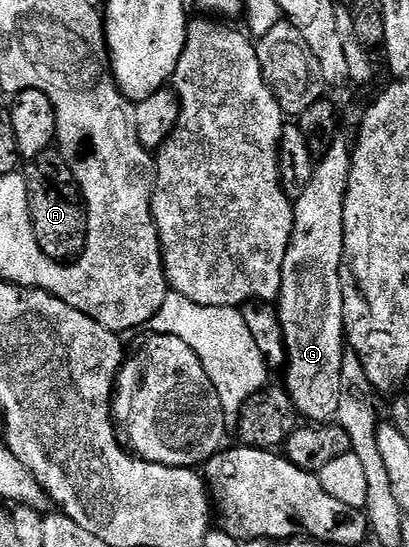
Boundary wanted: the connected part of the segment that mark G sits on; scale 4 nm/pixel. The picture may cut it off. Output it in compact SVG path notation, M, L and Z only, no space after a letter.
M339 134L335 136L332 146L328 150L328 154L324 154L315 163L314 173L312 174L312 182L308 182L308 186L304 190L304 194L300 194L298 200L293 201L294 205L294 229L292 230L292 238L288 246L288 254L284 258L284 270L280 278L280 294L276 301L278 310L278 321L282 324L284 330L284 338L286 339L286 366L284 369L284 387L286 393L292 398L292 402L296 406L299 417L305 418L310 422L330 422L335 419L337 414L337 406L340 397L340 372L341 362L344 360L344 354L347 351L348 341L346 339L346 327L344 326L344 290L342 289L342 269L344 267L344 198L348 190L348 178L352 170L352 151L351 141L344 138L345 135Z

